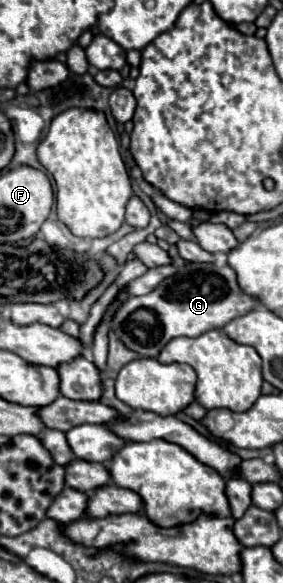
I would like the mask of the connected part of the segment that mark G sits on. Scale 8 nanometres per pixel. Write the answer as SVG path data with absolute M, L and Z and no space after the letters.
M186 263L178 269L178 273L174 277L168 277L158 289L142 295L142 297L128 297L126 307L124 303L120 305L120 309L116 311L114 319L112 319L112 331L118 333L120 341L136 351L142 353L142 357L152 357L156 359L160 349L174 337L200 337L206 331L212 329L222 329L226 327L232 319L242 317L246 313L250 313L254 307L258 307L260 301L250 297L248 293L244 293L236 281L236 273L224 265L218 267L214 263Z

